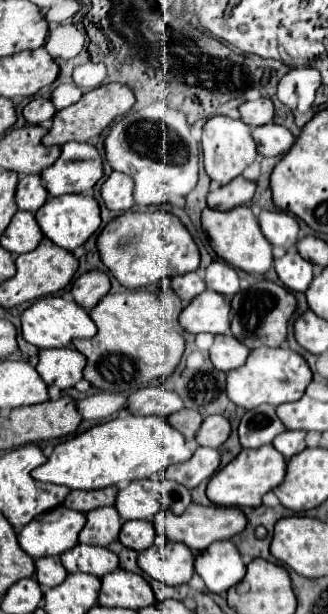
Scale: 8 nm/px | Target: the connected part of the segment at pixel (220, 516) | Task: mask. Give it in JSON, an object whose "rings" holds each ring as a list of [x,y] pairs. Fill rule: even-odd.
{"rings":[[[191,503],[183,515],[175,515],[167,511],[167,537],[171,541],[185,543],[193,551],[203,551],[207,549],[213,541],[221,539],[231,539],[233,535],[239,535],[245,529],[245,515],[239,507],[203,507],[197,503]]]}

